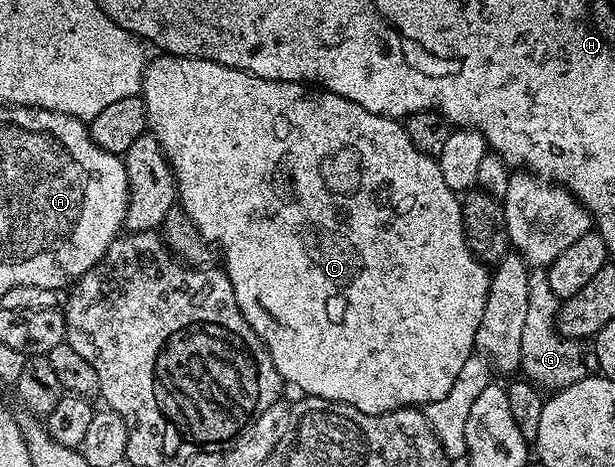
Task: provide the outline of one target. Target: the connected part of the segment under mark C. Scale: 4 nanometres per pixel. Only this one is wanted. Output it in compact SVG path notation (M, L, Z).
M170 53L157 55L157 58L150 60L145 66L145 74L141 80L141 92L139 94L145 101L147 109L148 132L161 144L161 149L165 153L165 158L169 160L169 166L173 168L173 174L177 180L177 195L180 208L185 210L185 214L193 221L193 225L199 231L199 235L204 241L219 250L223 258L223 268L231 279L231 287L235 291L235 303L239 303L239 311L243 311L243 319L251 323L255 335L267 347L275 367L279 371L282 382L294 385L297 389L302 389L302 394L311 397L322 397L328 401L338 401L344 405L355 407L364 413L379 415L380 413L390 413L393 409L408 409L410 407L424 407L429 402L441 400L458 378L459 371L463 368L463 363L475 353L475 335L479 331L479 319L483 319L483 307L487 303L487 291L489 290L490 270L486 268L469 249L469 244L465 242L465 232L463 231L463 215L461 214L461 197L443 180L443 171L439 171L437 159L429 157L407 135L404 124L400 120L383 115L375 115L359 103L351 103L351 99L343 99L334 93L327 93L317 87L310 87L300 81L272 81L251 75L242 69L227 67L223 63L215 63L207 59L198 57L176 57Z

